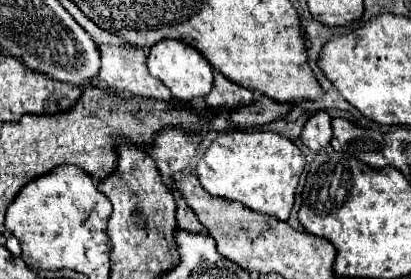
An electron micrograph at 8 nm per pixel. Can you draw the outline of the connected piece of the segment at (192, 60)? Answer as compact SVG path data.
M162 39L160 43L156 43L148 55L148 71L172 91L174 99L180 101L194 101L208 95L214 81L214 71L208 59L180 39Z

